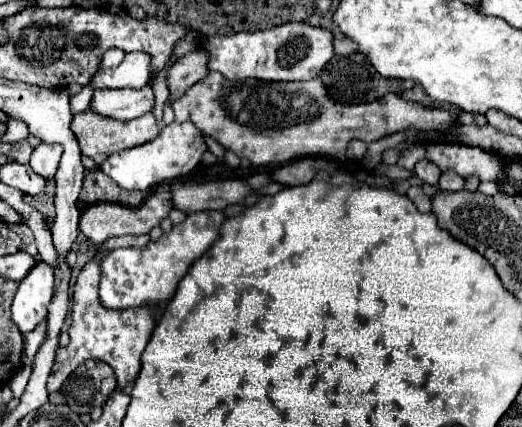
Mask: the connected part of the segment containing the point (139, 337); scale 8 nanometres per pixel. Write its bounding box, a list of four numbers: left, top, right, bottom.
[47,257,163,395]

